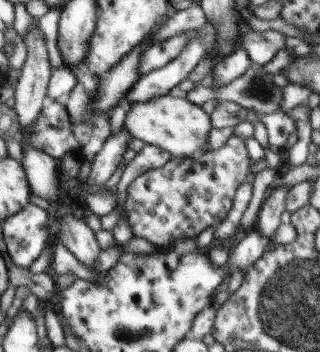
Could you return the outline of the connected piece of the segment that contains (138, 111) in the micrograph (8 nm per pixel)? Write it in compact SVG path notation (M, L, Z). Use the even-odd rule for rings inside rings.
M166 95L150 102L136 102L132 106L127 106L127 115L124 120L124 128L128 130L132 137L140 138L145 144L151 144L166 150L171 158L194 158L204 153L204 146L208 144L208 134L212 130L211 118L202 107L192 104L187 98L174 98Z

